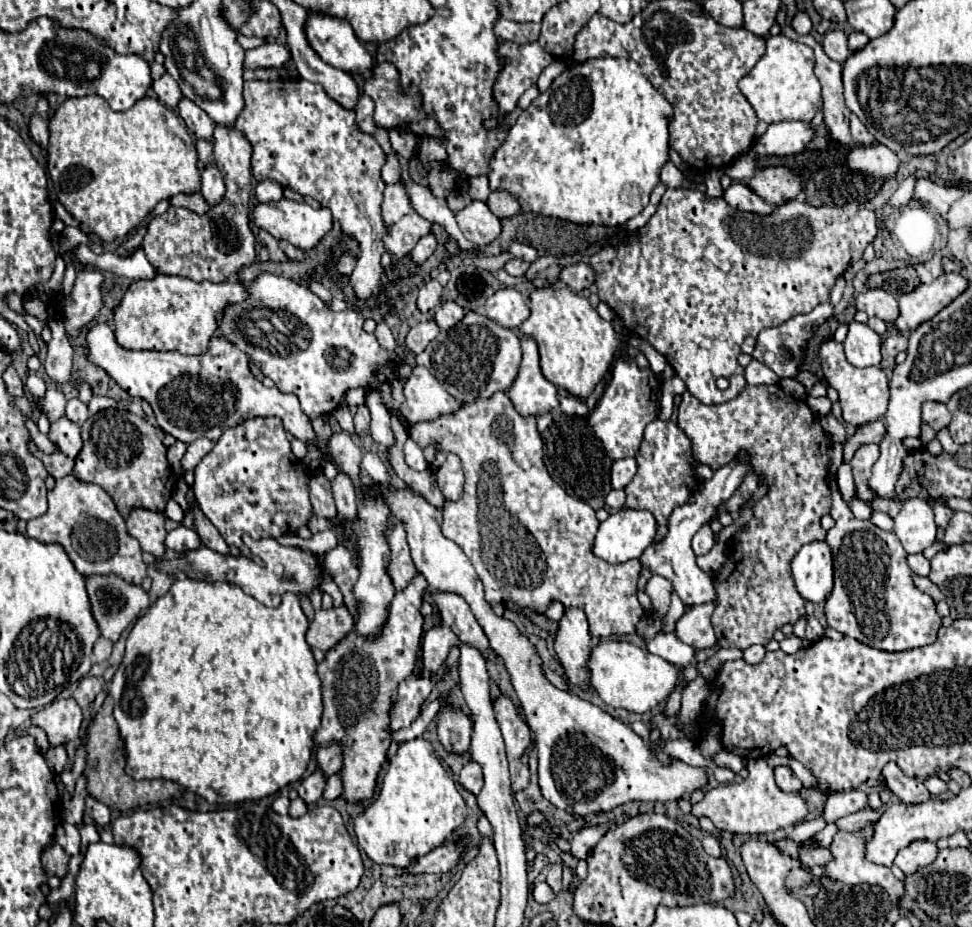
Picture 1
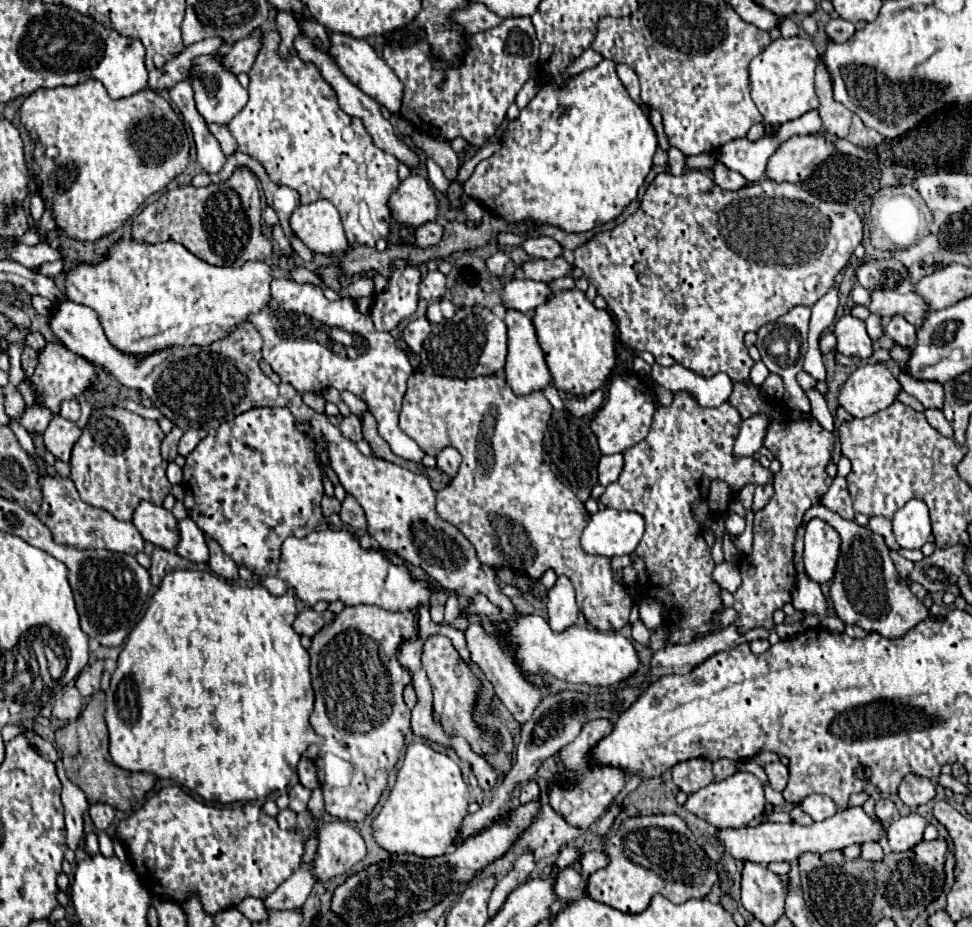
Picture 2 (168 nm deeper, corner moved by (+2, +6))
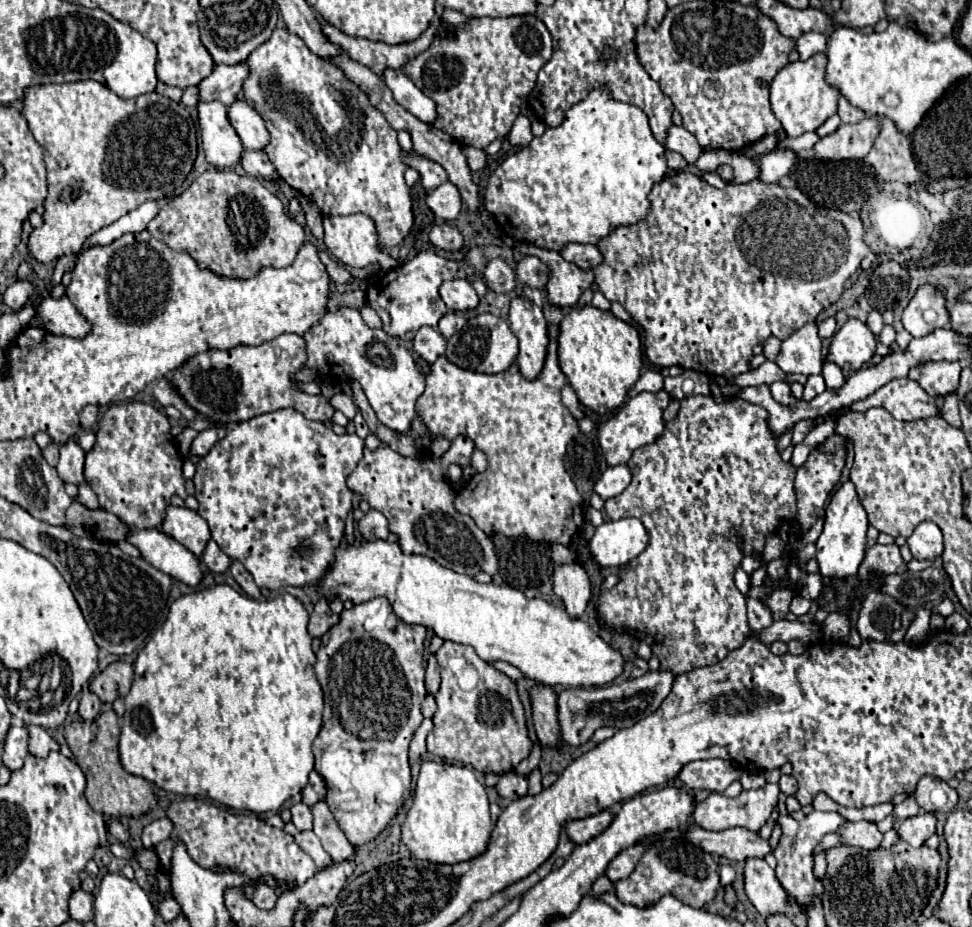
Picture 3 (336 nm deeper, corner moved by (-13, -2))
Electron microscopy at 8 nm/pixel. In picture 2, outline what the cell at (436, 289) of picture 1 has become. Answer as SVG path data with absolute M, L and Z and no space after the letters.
M439 270L427 272L427 276L419 284L419 298L427 302L435 302L445 294L445 276Z

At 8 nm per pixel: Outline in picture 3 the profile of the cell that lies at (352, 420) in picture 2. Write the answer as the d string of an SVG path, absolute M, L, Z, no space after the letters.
M286 408L286 410L274 410L268 414L260 414L252 420L246 420L244 424L236 424L226 436L224 440L220 440L210 452L208 456L200 458L200 462L196 464L196 474L194 474L194 486L196 486L196 500L198 500L198 514L208 522L208 528L212 532L214 542L220 546L222 552L226 552L232 560L238 560L244 564L244 568L254 576L256 584L260 588L268 588L272 592L284 588L284 586L310 586L316 584L316 580L320 580L320 576L324 576L324 568L328 568L328 564L332 564L332 556L336 552L336 548L342 542L344 536L344 522L348 512L352 510L352 490L346 486L346 478L350 476L350 472L356 468L358 460L362 458L362 450L364 450L364 440L358 438L356 434L334 434L330 428L326 428L322 422L316 420L308 420L304 418L304 414L296 412L294 408Z

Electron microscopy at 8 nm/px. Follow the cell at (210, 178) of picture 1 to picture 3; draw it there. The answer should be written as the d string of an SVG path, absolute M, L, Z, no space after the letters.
M200 102L198 118L206 160L216 168L238 164L242 144L232 124L228 124L228 108L220 102Z

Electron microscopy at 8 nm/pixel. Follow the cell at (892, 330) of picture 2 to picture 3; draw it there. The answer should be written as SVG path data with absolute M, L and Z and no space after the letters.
M922 284L912 296L910 304L902 312L904 328L914 336L926 336L936 328L948 326L948 306L944 300L944 288L934 284Z

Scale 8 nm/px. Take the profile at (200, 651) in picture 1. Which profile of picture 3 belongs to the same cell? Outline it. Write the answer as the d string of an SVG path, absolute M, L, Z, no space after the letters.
M218 584L206 590L198 590L192 594L180 596L168 612L162 628L150 638L150 642L142 648L134 662L134 684L124 698L126 714L122 718L122 734L120 734L120 760L126 772L134 776L142 776L148 782L154 782L158 788L180 794L180 796L202 796L212 798L218 804L224 804L234 810L250 810L256 814L278 812L288 798L294 798L308 784L308 774L314 768L312 756L312 740L318 736L322 726L322 688L314 676L316 656L312 652L312 638L306 630L308 612L300 600L290 594L282 594L274 600L254 600L230 588L228 584Z

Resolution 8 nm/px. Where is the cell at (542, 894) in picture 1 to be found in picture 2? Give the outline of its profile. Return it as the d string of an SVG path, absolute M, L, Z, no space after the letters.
M565 868L557 872L553 882L553 892L565 902L571 898L579 898L585 892L585 880L573 868Z

